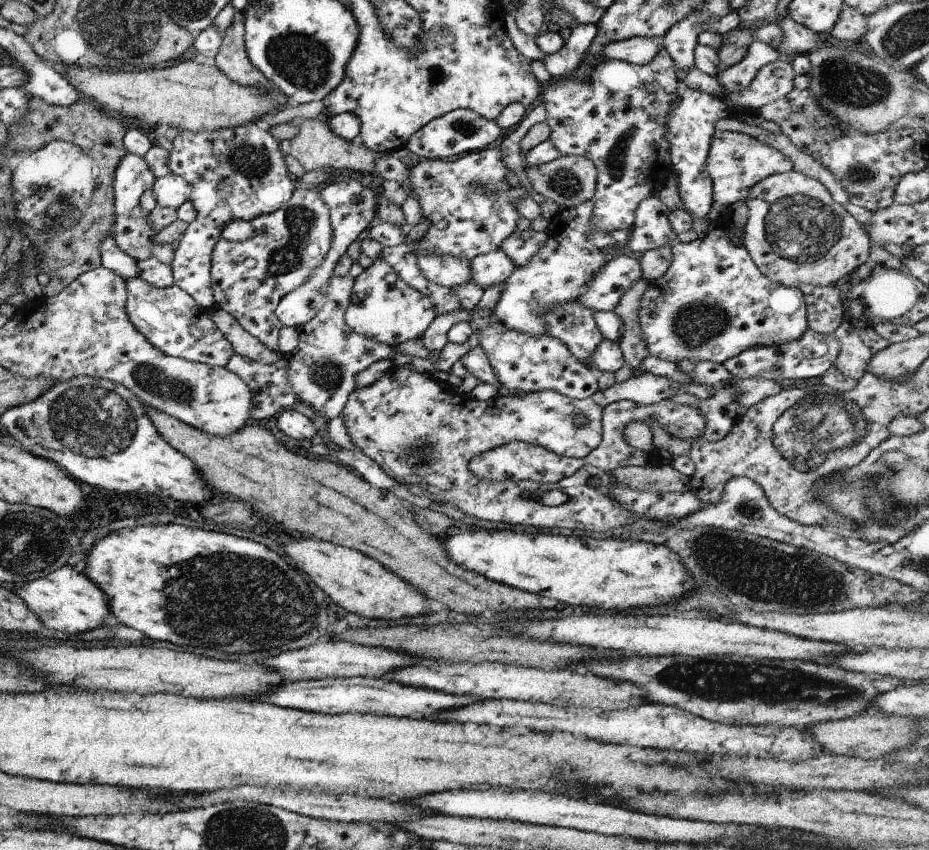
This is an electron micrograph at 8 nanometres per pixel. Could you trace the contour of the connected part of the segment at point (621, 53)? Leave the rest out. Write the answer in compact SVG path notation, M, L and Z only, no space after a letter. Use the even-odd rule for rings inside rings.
M632 37L610 42L610 46L602 50L602 59L618 59L642 66L656 60L664 49L662 38Z

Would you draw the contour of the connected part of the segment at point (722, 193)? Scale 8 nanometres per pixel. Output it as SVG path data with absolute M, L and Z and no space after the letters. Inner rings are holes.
M715 130L710 142L706 168L713 182L710 218L718 216L735 202L745 201L747 190L773 174L792 171L792 160L783 153L745 133Z

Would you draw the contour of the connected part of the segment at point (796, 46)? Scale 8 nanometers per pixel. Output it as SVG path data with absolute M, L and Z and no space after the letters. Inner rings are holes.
M788 14L777 25L782 28L782 42L776 48L780 56L791 59L799 54L809 54L816 48L817 33L794 22Z

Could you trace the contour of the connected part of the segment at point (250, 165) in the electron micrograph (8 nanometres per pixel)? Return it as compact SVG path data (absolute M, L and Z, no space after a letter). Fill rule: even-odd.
M245 124L238 128L222 128L196 134L184 130L174 137L173 146L172 152L169 153L170 171L185 178L192 186L189 199L196 210L196 220L189 224L183 235L175 242L175 255L171 264L173 282L178 288L190 294L198 306L210 309L215 304L211 289L211 254L216 242L222 239L222 228L230 222L251 221L262 214L272 214L282 208L292 198L295 182L291 174L288 174L280 141L262 124Z

